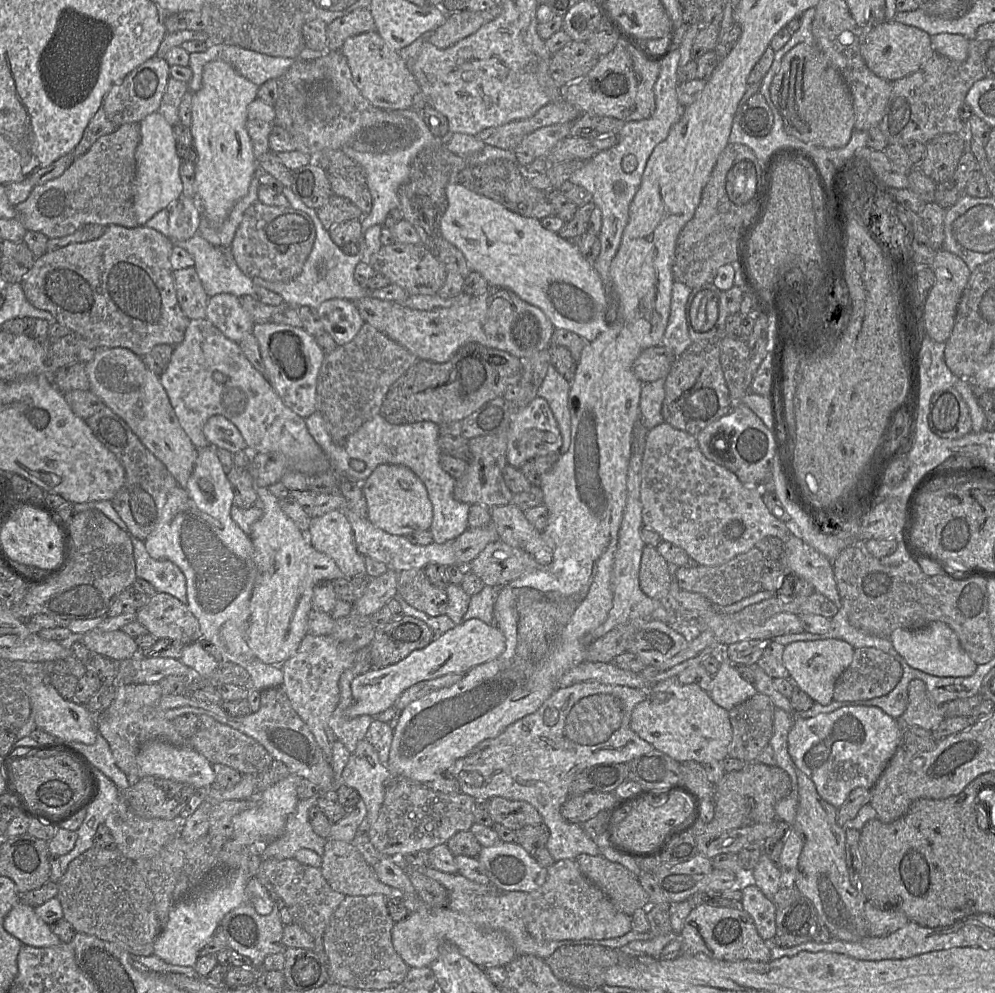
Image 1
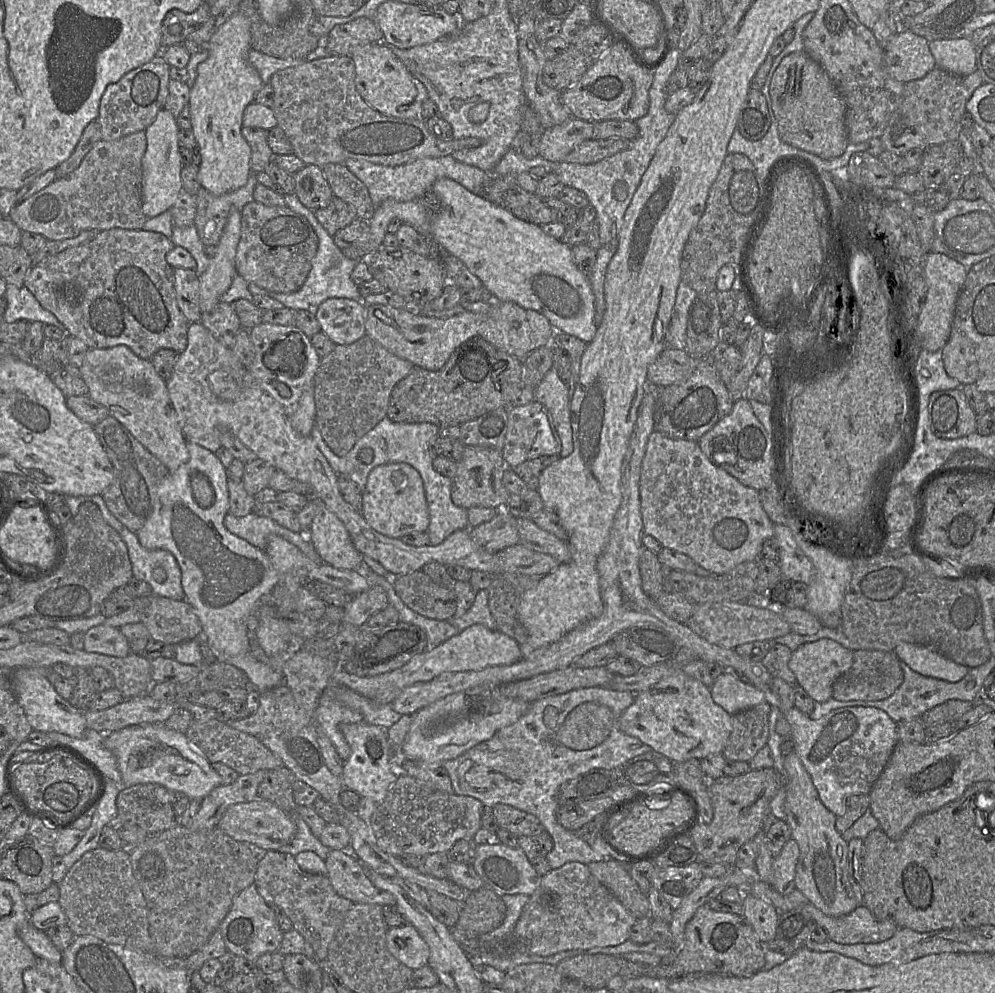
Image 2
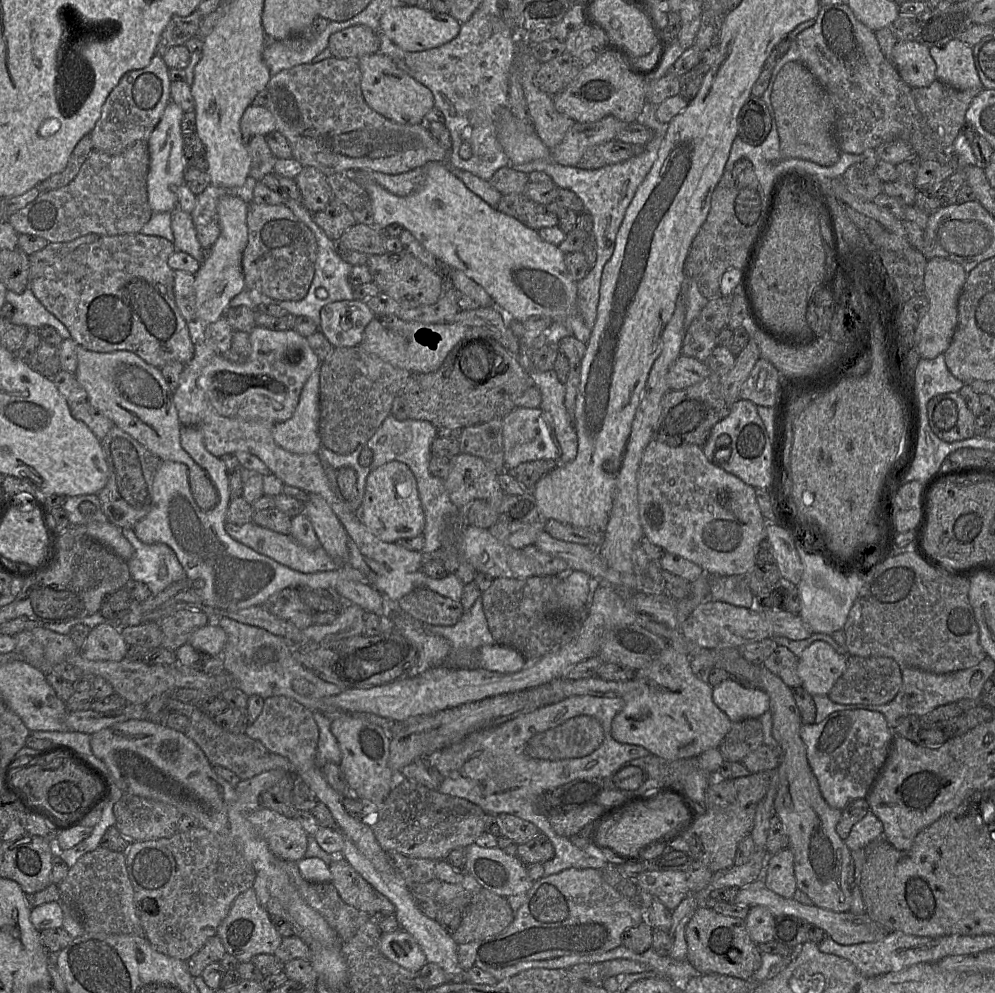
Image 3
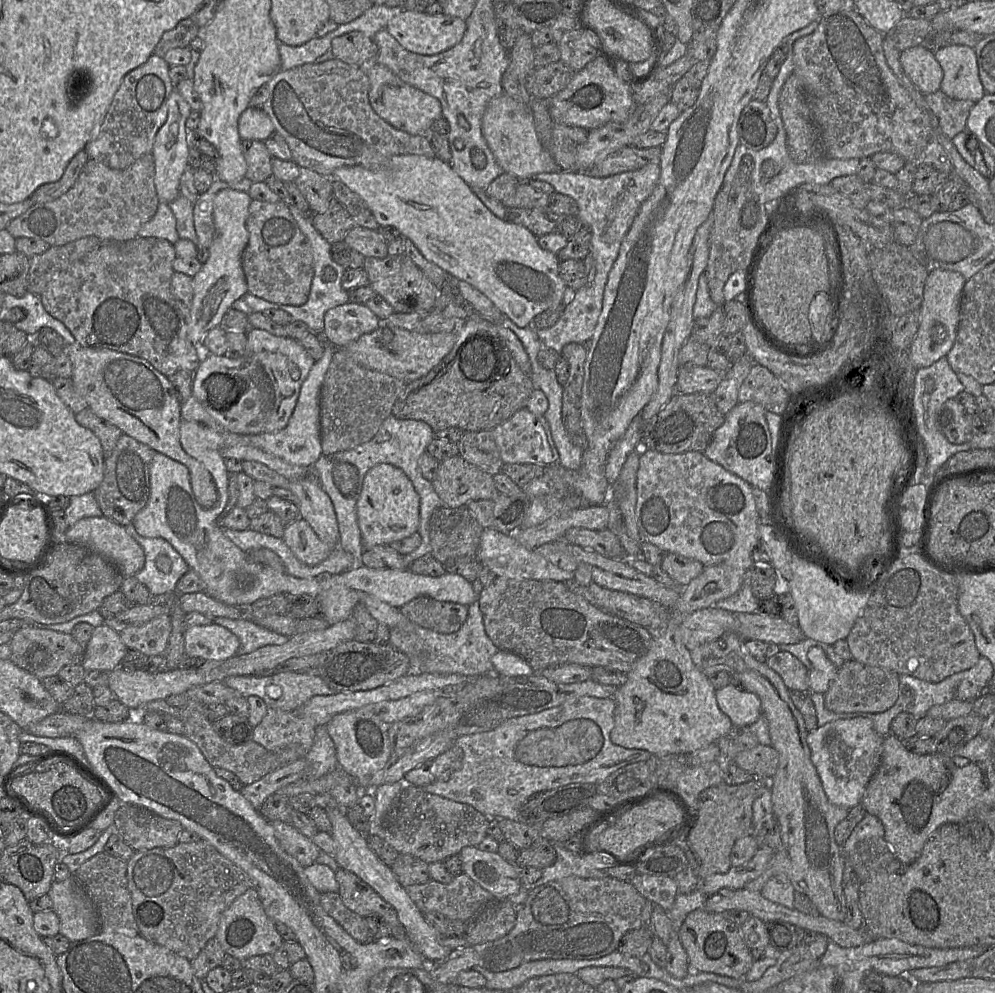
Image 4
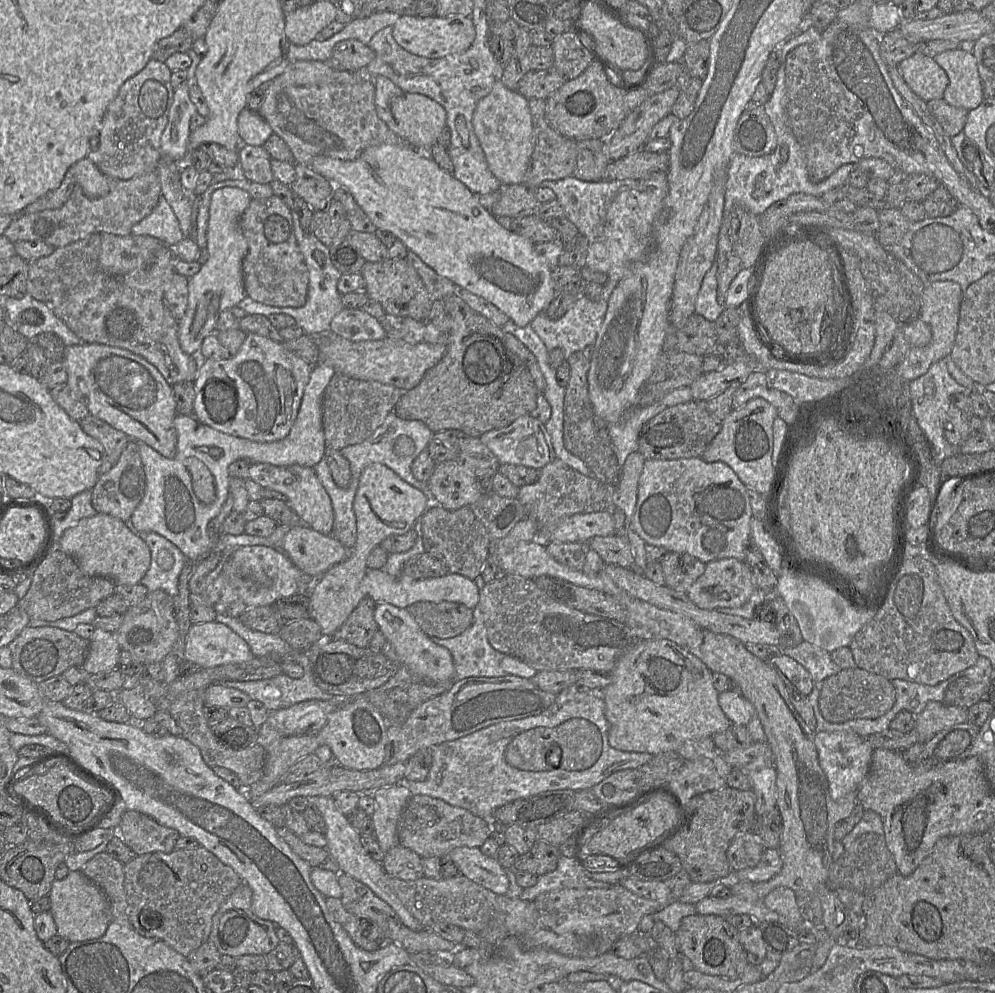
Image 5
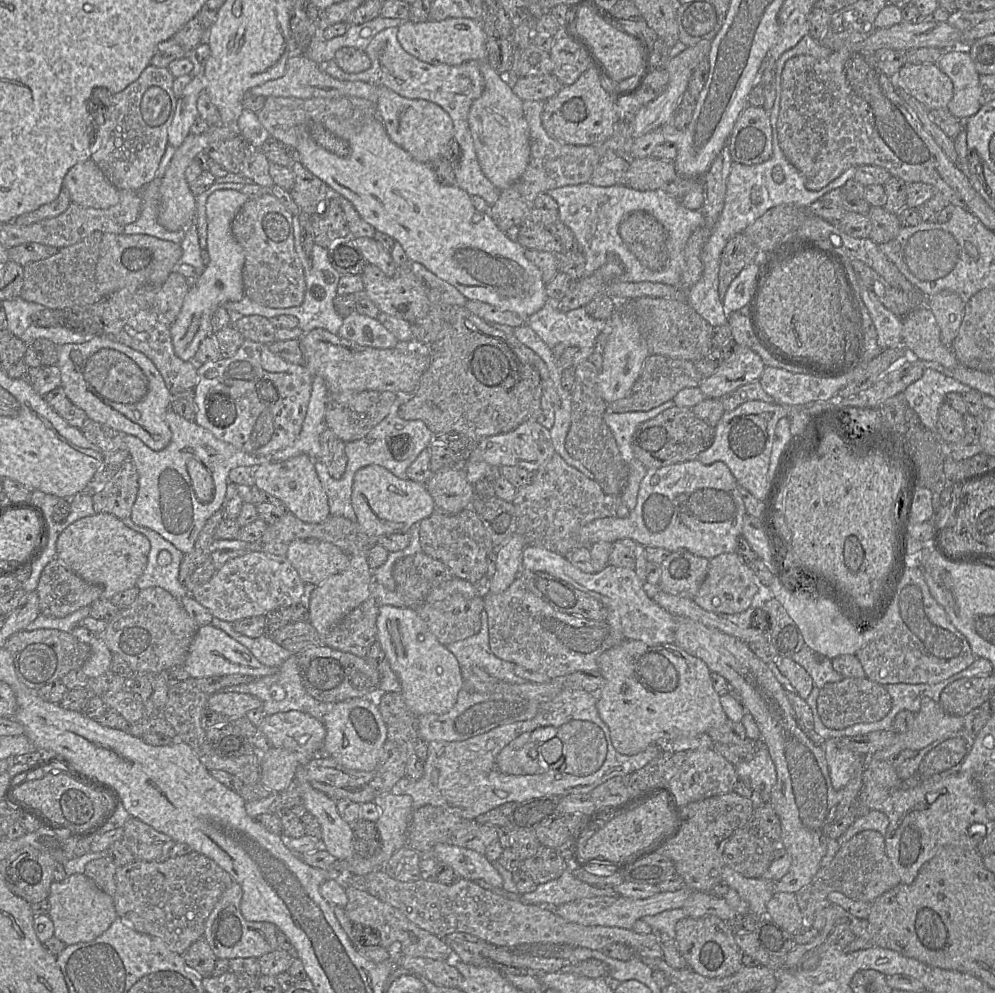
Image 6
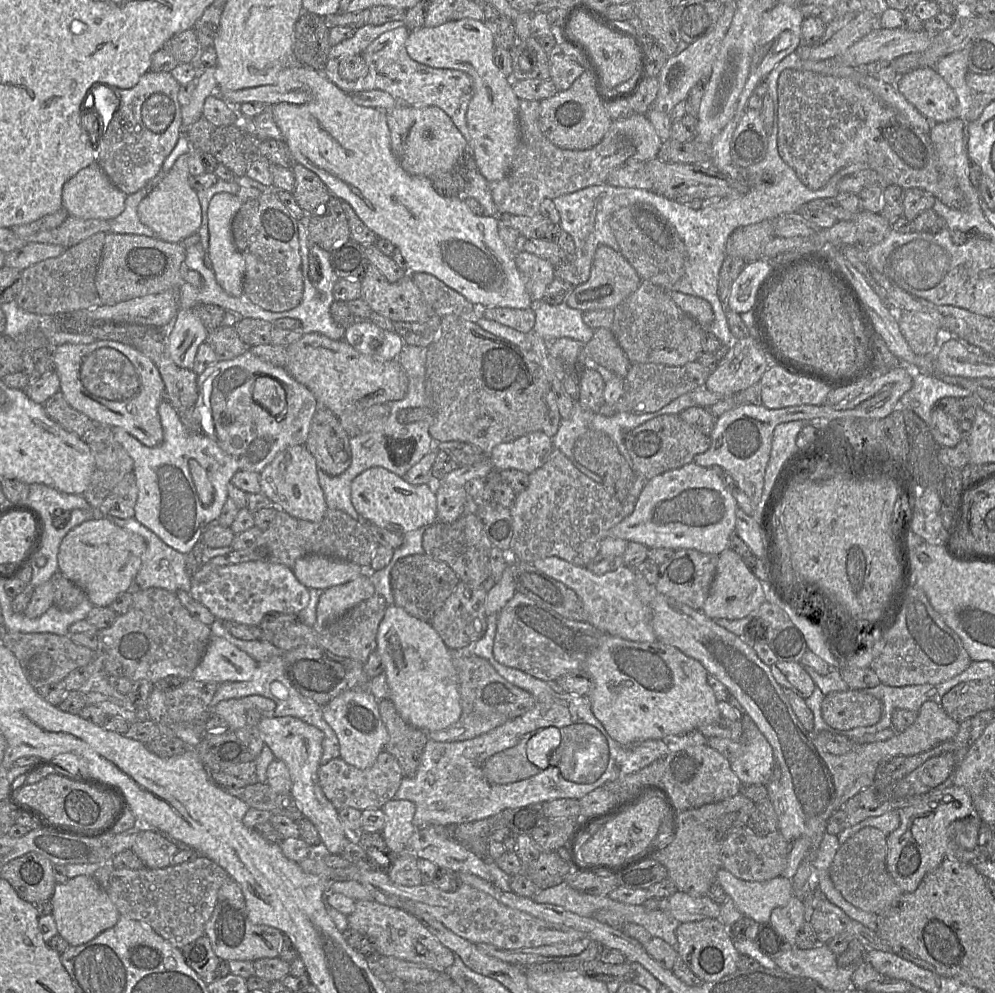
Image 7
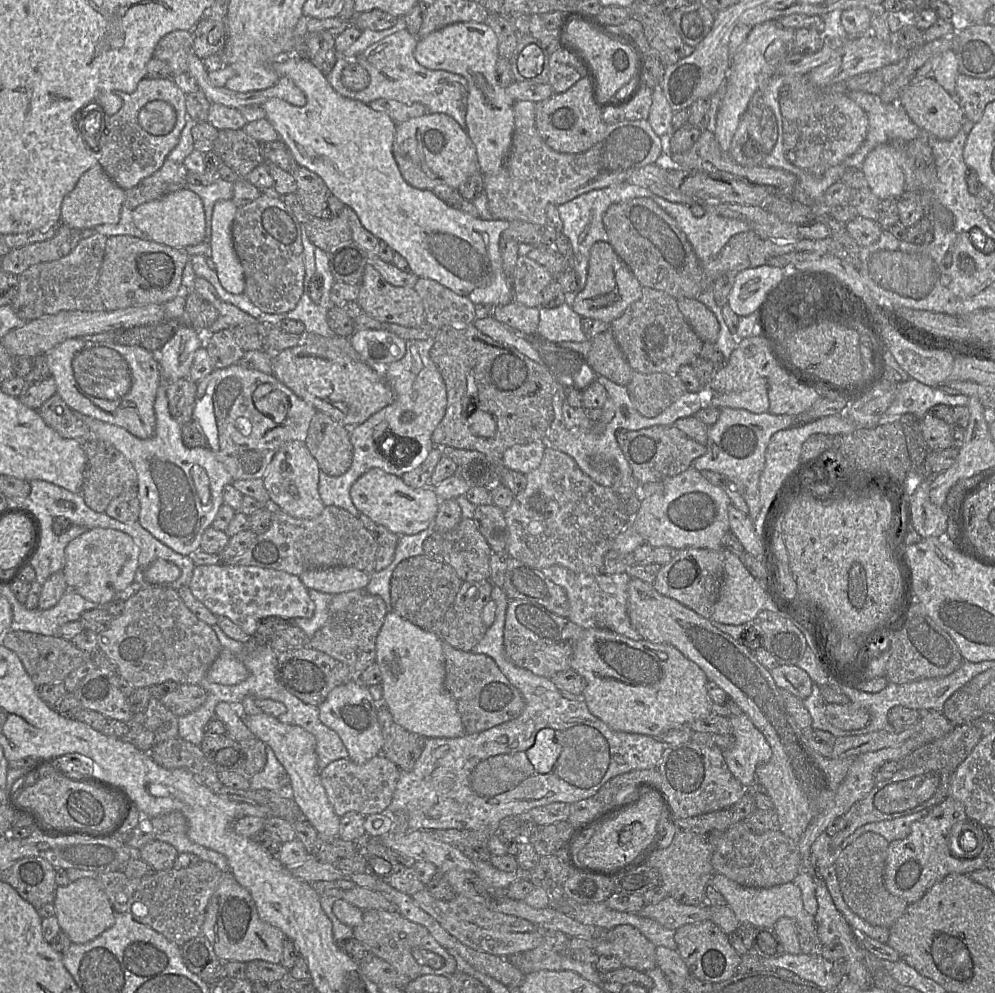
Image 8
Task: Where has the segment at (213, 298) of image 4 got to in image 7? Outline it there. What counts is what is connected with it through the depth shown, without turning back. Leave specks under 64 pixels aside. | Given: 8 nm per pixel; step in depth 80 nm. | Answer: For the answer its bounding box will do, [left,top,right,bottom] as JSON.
[165,192,245,369]

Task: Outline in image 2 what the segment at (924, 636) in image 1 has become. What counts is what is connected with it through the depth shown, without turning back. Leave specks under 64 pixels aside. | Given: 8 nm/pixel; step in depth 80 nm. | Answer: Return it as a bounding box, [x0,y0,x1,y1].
[894,642,970,682]

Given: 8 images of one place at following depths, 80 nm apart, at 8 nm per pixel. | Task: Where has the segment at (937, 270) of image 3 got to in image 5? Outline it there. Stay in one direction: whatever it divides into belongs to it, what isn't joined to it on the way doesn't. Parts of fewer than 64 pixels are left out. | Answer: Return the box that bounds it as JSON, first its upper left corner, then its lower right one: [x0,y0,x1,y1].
[896,281,962,381]

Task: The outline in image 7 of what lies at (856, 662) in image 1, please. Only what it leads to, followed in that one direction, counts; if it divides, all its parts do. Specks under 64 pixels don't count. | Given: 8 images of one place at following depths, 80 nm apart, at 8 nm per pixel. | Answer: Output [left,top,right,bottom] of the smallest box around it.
[821,690,883,730]

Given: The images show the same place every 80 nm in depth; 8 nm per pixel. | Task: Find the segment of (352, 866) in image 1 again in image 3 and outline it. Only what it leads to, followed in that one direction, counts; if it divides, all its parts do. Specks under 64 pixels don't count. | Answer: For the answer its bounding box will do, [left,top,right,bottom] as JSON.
[329,855,395,915]

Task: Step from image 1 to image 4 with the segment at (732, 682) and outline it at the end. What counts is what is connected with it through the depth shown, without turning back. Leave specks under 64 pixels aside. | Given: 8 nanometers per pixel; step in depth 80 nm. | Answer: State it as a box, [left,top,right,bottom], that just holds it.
[716,683,763,726]

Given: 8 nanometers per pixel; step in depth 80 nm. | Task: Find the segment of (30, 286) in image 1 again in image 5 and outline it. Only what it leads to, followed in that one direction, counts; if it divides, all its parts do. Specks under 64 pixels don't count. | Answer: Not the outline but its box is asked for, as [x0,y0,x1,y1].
[53,247,203,386]

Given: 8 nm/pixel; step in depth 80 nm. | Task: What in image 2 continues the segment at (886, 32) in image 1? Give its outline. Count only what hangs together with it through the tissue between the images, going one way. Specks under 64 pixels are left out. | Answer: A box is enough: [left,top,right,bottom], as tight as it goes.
[883,29,936,84]

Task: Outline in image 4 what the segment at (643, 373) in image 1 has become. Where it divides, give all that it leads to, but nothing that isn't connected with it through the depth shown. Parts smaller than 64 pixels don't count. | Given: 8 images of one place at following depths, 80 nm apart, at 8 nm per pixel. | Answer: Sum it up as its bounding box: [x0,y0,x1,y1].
[676,366,725,394]

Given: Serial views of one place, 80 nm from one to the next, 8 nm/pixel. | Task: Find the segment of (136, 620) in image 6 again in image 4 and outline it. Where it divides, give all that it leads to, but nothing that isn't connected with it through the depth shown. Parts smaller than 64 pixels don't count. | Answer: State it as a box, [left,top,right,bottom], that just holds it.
[119,614,171,655]

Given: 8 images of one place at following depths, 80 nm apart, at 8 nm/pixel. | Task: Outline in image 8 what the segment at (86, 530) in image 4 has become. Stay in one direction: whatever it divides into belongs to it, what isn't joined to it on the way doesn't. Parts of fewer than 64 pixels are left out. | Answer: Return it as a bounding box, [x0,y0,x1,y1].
[63,528,140,605]

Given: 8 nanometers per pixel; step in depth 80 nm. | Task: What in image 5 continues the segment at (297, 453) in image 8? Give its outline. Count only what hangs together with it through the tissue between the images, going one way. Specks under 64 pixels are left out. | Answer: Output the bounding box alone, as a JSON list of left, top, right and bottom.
[249,463,334,535]

